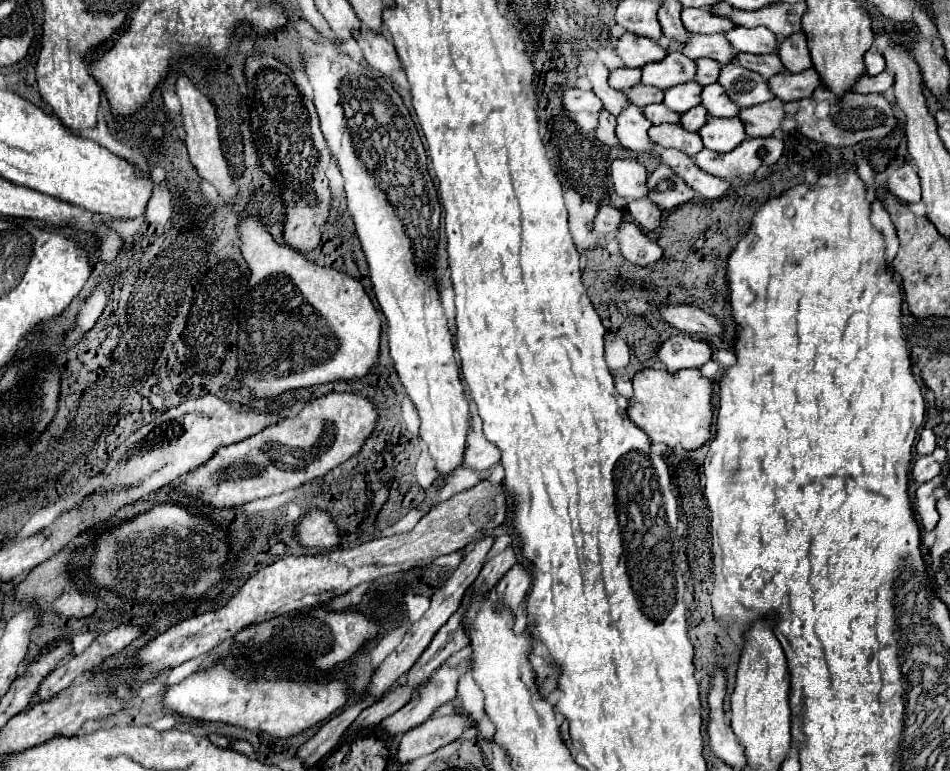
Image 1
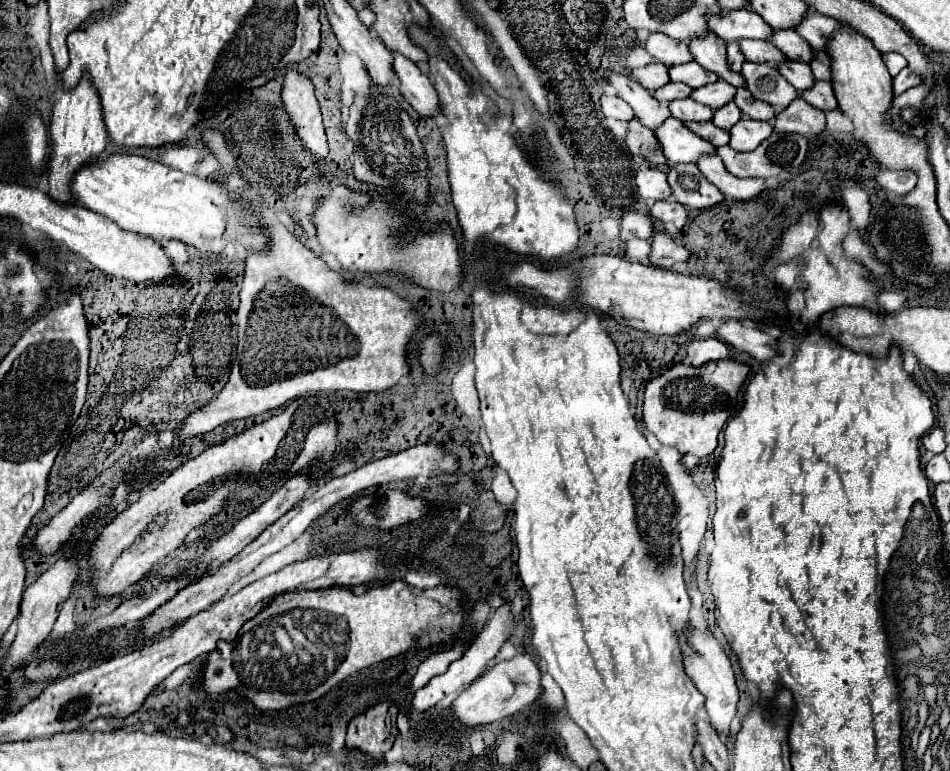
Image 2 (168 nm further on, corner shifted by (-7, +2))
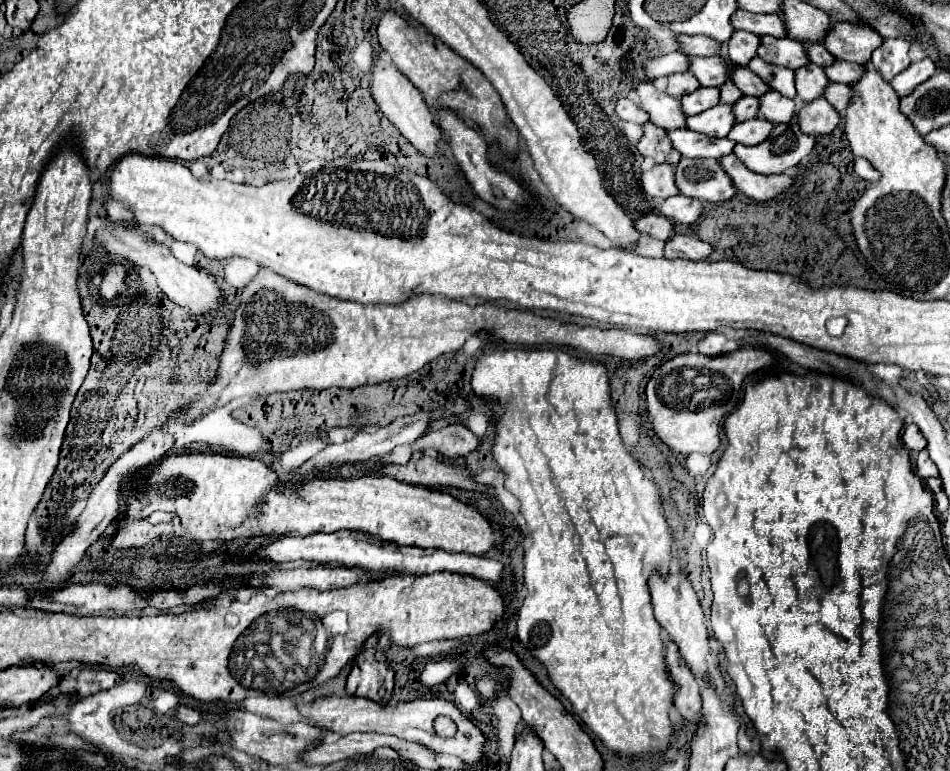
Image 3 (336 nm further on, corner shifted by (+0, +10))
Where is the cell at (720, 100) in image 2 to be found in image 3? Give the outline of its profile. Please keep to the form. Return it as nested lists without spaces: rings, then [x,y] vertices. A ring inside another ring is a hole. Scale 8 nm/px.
[[[732,81],[724,83],[724,87],[720,87],[720,103],[734,103],[740,97],[742,97],[742,93],[734,87]]]

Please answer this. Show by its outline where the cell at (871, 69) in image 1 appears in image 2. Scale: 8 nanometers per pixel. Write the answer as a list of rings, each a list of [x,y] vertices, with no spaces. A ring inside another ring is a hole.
[[[885,53],[885,55],[883,55],[883,63],[885,63],[885,67],[889,69],[891,77],[897,77],[897,73],[899,73],[903,67],[907,67],[905,57],[899,55],[899,53]]]

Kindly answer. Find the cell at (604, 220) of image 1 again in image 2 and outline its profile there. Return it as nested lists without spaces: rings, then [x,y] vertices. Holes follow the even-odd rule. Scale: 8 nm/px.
[[[625,213],[621,217],[621,239],[623,241],[629,241],[629,239],[651,239],[655,233],[655,225],[651,221],[649,215],[643,215],[643,213]]]

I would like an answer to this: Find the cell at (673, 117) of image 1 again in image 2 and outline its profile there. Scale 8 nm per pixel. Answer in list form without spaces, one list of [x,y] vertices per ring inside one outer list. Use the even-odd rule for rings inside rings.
[[[677,99],[669,103],[671,107],[671,115],[679,121],[711,121],[713,119],[713,109],[697,103],[693,99]]]

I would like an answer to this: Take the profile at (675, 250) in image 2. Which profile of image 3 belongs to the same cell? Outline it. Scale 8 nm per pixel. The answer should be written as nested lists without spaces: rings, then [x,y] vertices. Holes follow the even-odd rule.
[[[672,235],[672,239],[668,239],[668,243],[664,245],[664,257],[666,259],[678,259],[678,257],[686,257],[692,261],[704,259],[712,253],[712,247],[704,241],[700,241],[698,237],[688,237],[688,235]]]

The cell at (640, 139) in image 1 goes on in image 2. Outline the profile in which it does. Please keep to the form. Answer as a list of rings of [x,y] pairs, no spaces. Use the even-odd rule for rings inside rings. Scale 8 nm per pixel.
[[[667,119],[659,131],[655,131],[659,143],[663,145],[663,153],[669,159],[669,165],[679,165],[679,163],[697,163],[703,155],[715,155],[717,147],[693,131],[685,127],[679,119]]]

